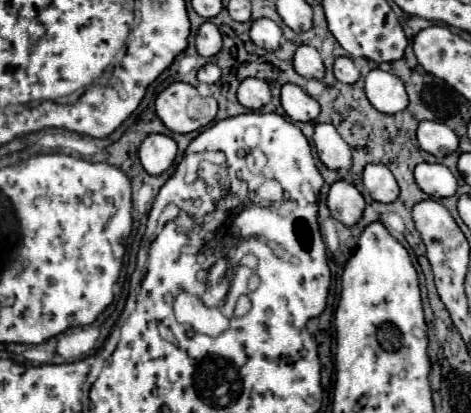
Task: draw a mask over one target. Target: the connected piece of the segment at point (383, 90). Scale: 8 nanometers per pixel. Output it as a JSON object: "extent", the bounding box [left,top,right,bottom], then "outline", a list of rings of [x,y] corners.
{"extent":[365,70,409,114],"outline":[[[383,70],[369,72],[365,78],[365,94],[369,102],[383,114],[403,112],[409,104],[403,82],[395,74]]]}

